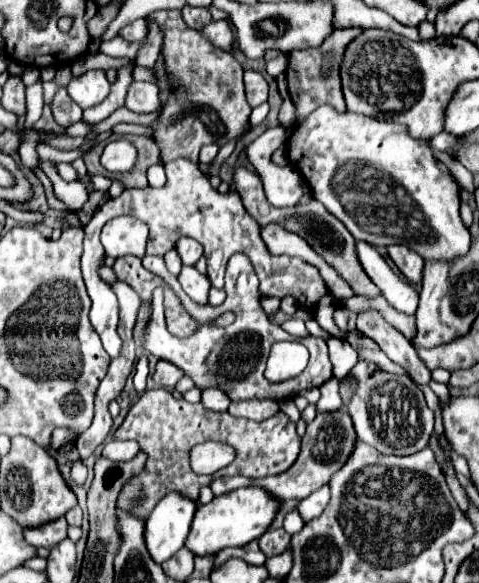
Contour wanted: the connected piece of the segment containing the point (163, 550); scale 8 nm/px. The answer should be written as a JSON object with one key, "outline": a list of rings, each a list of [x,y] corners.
{"outline":[[[175,492],[161,498],[153,508],[145,522],[145,544],[147,552],[157,564],[163,564],[179,548],[183,548],[195,508],[195,502]]]}

